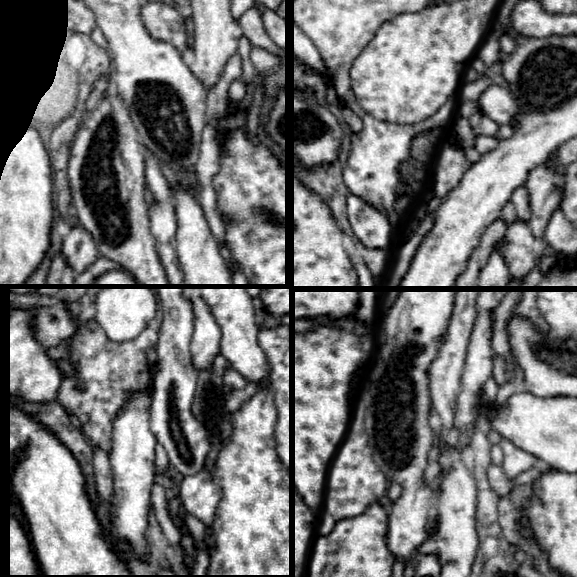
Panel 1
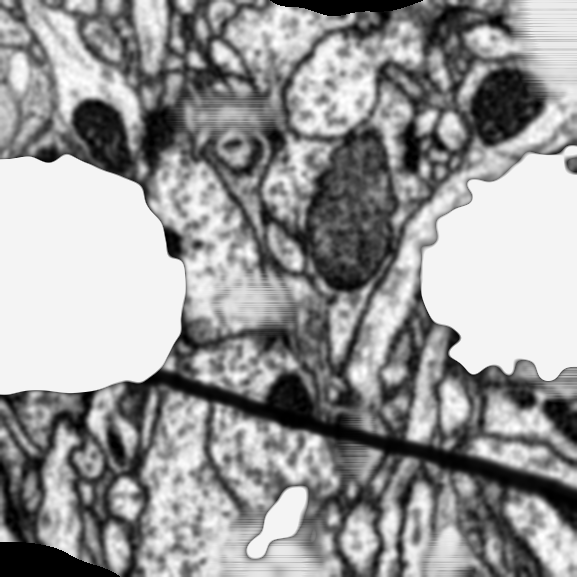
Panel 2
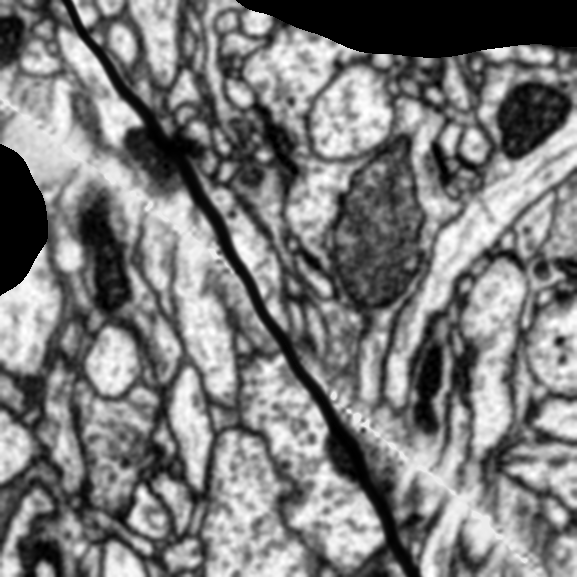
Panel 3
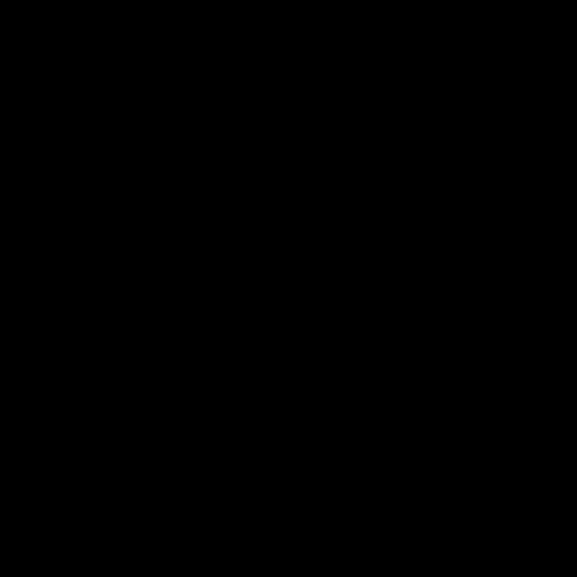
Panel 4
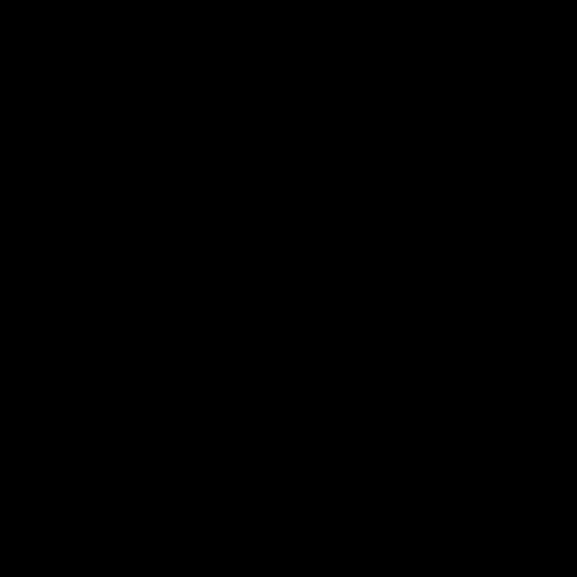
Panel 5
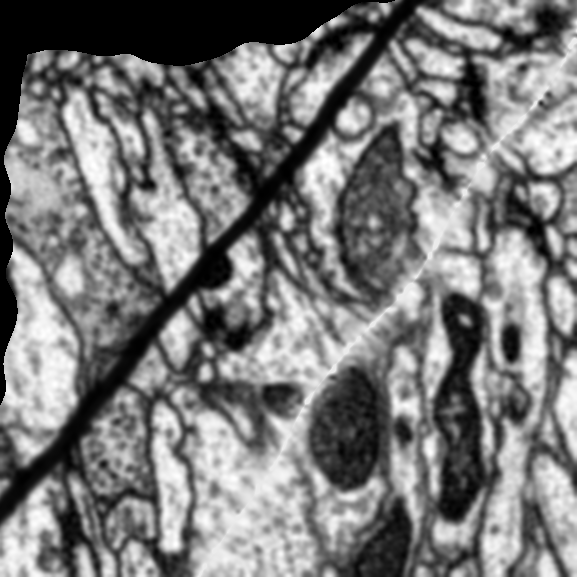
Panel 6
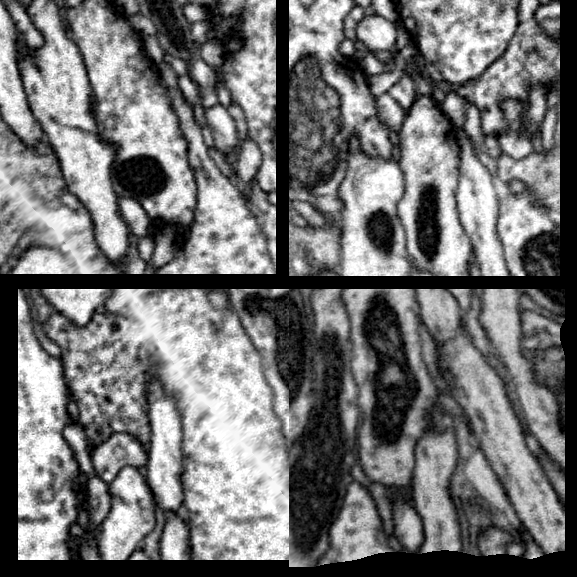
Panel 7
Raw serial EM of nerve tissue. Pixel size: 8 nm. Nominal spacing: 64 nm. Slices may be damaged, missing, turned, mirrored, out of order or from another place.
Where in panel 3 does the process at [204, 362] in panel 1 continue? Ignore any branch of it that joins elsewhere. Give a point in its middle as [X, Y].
[187, 411]

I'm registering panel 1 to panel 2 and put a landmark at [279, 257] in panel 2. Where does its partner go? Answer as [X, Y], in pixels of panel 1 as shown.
[362, 236]

